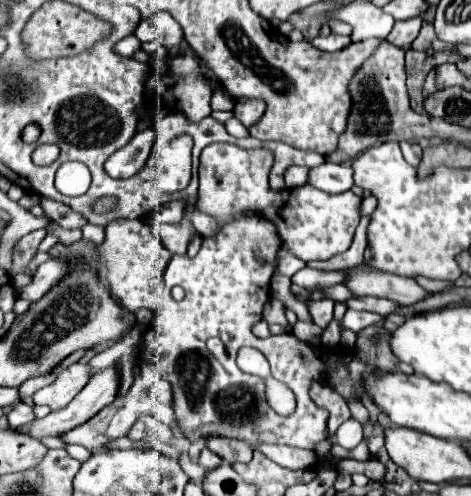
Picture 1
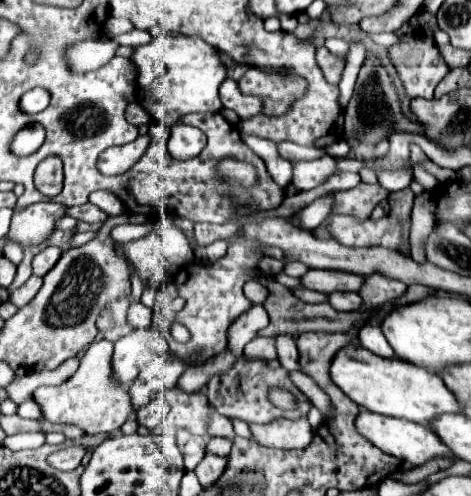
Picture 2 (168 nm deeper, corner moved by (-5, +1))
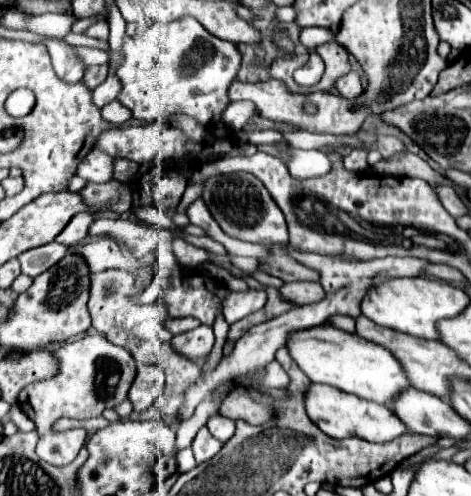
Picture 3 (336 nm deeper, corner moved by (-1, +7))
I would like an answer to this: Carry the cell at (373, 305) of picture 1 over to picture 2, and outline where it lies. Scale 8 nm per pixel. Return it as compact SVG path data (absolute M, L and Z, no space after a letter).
M336 291L336 293L328 295L328 303L338 311L358 311L364 301L360 299L358 293L350 293L350 291L340 293L340 291Z

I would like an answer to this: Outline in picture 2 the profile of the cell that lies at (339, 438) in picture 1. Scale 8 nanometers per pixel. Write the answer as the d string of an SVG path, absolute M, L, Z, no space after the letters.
M290 335L276 337L276 347L278 347L278 361L282 367L286 367L288 371L302 371L299 354L296 354L296 341Z

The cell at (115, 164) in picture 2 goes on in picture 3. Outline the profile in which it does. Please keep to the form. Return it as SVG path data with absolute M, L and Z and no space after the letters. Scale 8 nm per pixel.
M92 149L92 151L78 163L76 175L82 177L82 179L86 179L86 181L92 181L92 183L110 181L110 179L112 179L112 161L114 161L114 157Z

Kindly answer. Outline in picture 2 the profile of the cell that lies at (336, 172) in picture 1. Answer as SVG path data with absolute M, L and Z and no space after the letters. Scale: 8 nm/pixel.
M330 155L316 161L292 161L292 165L294 165L292 185L298 191L310 191L326 183L336 173L336 159Z

